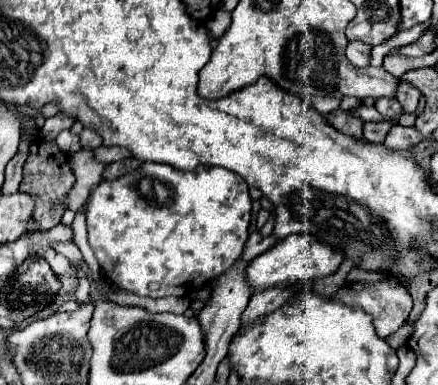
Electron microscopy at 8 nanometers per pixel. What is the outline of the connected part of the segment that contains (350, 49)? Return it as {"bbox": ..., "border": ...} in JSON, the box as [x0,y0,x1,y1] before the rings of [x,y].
{"bbox":[345,41,371,67],"border":[[[351,41],[345,49],[345,57],[355,67],[367,67],[369,65],[369,51],[371,51],[369,45],[365,45],[361,41]]]}

